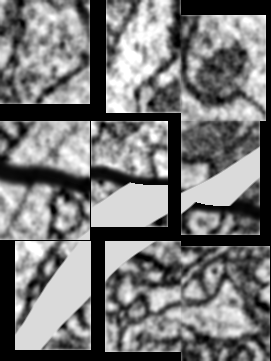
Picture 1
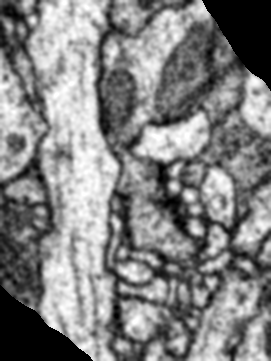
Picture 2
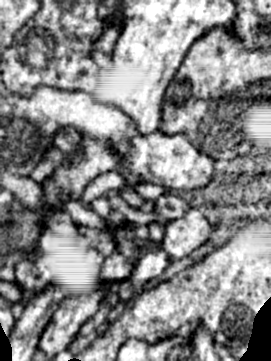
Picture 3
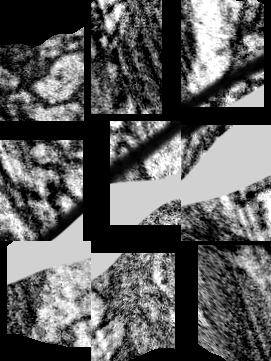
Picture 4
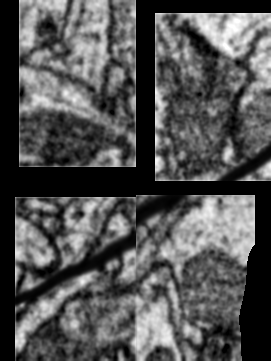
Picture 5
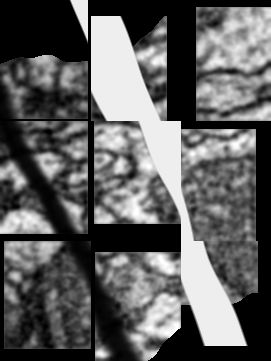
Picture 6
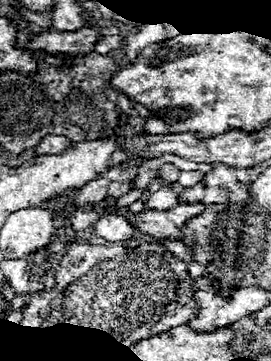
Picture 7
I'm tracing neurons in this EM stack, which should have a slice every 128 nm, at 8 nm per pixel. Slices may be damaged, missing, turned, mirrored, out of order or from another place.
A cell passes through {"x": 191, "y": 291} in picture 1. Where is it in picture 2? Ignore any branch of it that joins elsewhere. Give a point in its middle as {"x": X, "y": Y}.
{"x": 218, "y": 192}

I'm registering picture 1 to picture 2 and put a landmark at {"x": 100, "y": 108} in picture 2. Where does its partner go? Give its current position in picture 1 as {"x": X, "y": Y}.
{"x": 153, "y": 96}

